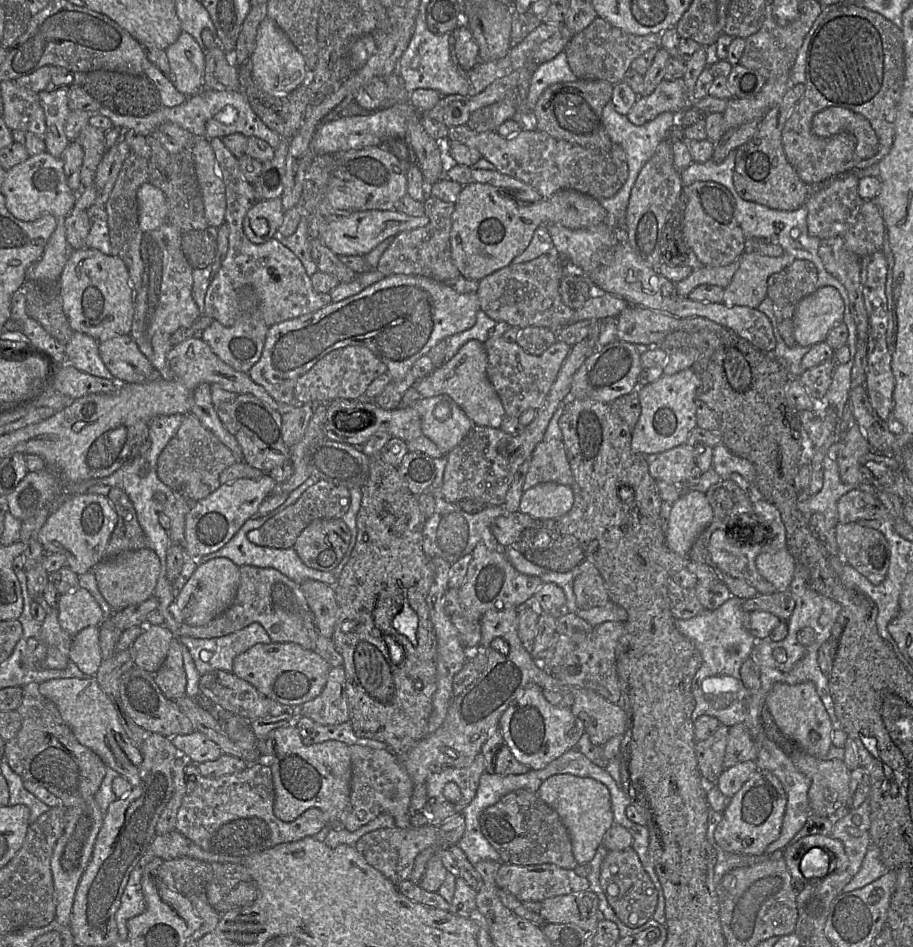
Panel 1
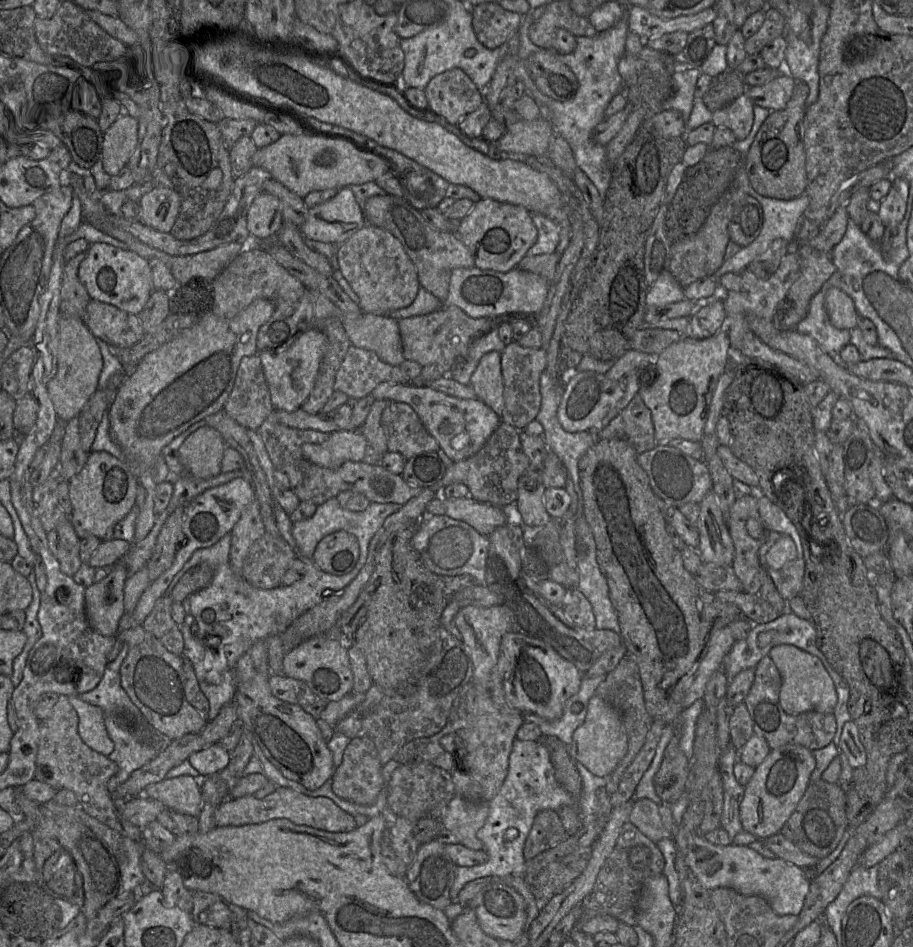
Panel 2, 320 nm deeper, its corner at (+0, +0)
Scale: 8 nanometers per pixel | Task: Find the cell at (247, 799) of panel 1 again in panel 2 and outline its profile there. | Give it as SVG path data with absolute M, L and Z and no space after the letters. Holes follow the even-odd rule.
M277 787L262 799L254 795L227 798L216 808L214 818L216 826L220 827L260 824L279 818L328 832L349 832L357 827L355 817L339 808L333 800L324 796L311 797L287 787Z

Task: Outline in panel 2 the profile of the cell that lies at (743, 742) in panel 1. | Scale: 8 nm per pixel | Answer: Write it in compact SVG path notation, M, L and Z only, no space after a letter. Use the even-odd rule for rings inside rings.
M766 655L755 667L754 681L744 700L752 720L754 734L764 738L771 750L786 744L796 744L814 751L830 744L836 732L834 714L816 711L806 711L797 715L787 714L780 704L781 686L781 674L771 657Z

